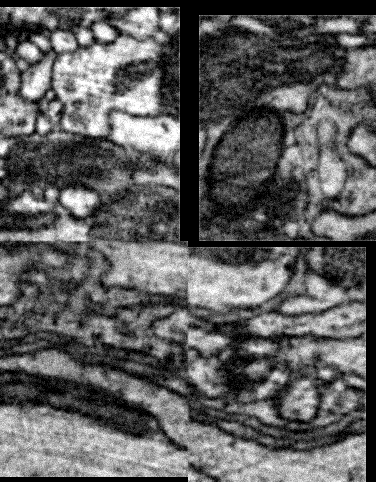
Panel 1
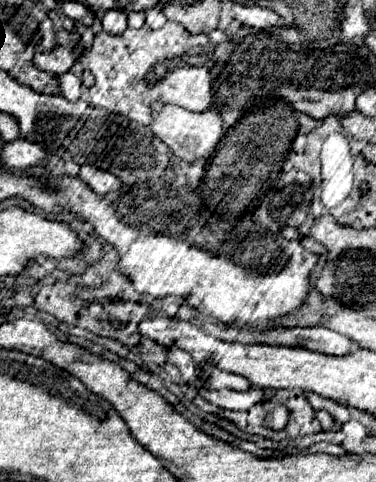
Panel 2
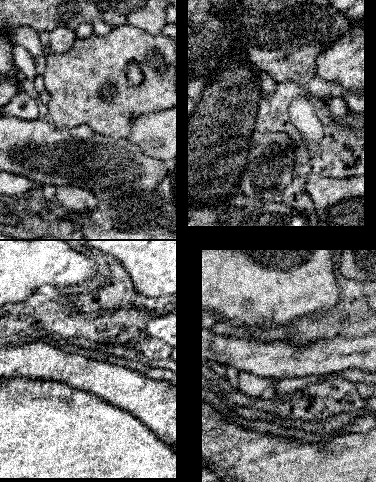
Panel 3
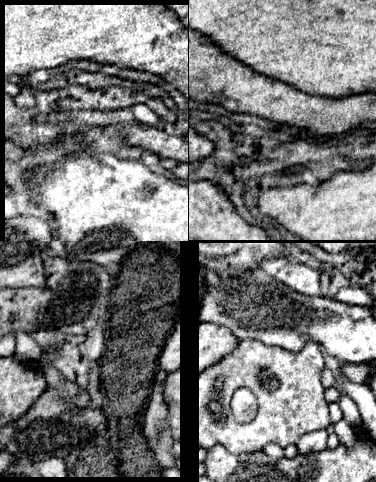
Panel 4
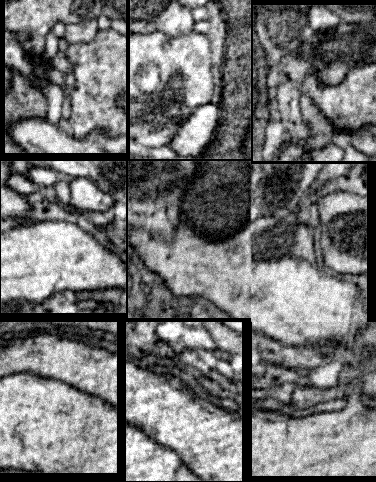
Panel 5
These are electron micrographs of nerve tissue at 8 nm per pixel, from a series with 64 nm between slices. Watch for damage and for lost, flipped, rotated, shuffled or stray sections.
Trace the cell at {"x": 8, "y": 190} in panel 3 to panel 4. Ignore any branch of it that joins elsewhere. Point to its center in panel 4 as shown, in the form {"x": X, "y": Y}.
{"x": 354, "y": 294}

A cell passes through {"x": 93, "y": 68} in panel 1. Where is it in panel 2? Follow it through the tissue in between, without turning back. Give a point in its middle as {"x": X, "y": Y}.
{"x": 170, "y": 65}

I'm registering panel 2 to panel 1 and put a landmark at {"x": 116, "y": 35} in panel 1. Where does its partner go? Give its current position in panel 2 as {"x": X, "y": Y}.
{"x": 167, "y": 21}

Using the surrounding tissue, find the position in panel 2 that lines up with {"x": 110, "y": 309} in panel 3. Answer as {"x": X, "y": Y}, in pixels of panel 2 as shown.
{"x": 109, "y": 300}

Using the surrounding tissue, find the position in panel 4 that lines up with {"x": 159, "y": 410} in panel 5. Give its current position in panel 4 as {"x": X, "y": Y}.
{"x": 207, "y": 68}

